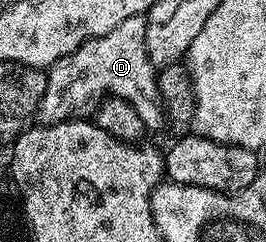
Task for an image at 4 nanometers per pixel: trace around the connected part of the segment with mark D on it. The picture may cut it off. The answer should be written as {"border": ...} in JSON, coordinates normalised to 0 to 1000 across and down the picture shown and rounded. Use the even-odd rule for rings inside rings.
{"border":[[[545,66],[466,79],[466,95],[451,95],[451,112],[421,112],[406,145],[320,169],[286,211],[241,227],[241,244],[188,273],[139,479],[173,508],[256,500],[320,471],[308,463],[323,446],[335,455],[402,393],[466,409],[511,442],[511,475],[526,475],[553,537],[575,541],[605,517],[613,529],[617,455],[594,401],[594,302],[564,256],[549,190]]]}

